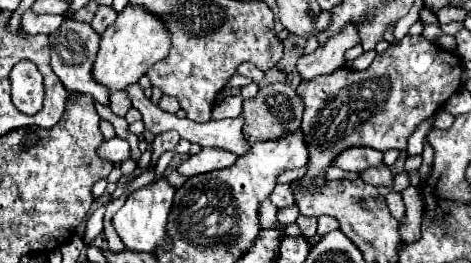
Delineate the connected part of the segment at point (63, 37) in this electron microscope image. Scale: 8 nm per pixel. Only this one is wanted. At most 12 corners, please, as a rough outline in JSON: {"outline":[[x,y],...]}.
{"outline":[[65,17],[49,35],[51,69],[65,89],[109,105],[93,81],[99,35]]}

